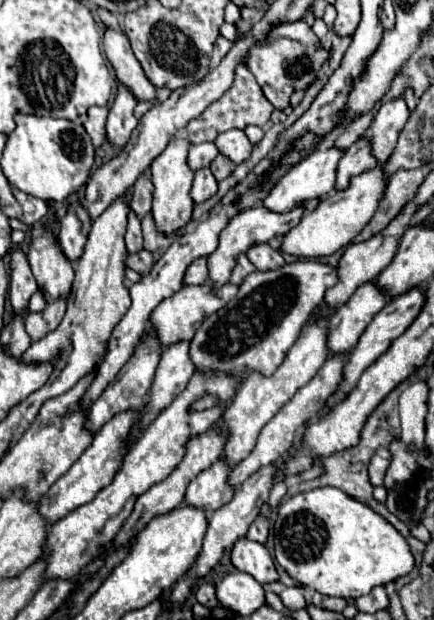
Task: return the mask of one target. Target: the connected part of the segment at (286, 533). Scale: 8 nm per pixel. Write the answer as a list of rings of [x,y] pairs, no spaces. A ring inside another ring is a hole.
[[[334,486],[300,492],[280,504],[274,550],[278,564],[302,586],[346,600],[394,582],[414,568],[406,538],[384,516]]]

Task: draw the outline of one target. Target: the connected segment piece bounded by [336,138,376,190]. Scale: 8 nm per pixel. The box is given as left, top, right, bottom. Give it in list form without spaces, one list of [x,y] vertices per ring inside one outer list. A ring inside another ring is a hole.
[[[360,138],[354,142],[342,156],[338,164],[338,178],[336,178],[336,190],[344,190],[350,186],[350,178],[356,174],[362,174],[362,170],[368,170],[370,166],[376,166],[376,158],[370,154],[370,146],[366,146],[366,140]]]

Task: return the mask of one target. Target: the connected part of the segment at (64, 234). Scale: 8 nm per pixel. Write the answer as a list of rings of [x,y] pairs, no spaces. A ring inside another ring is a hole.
[[[72,204],[66,216],[58,222],[58,246],[68,260],[78,260],[82,256],[86,236],[90,232],[90,218],[80,204]]]

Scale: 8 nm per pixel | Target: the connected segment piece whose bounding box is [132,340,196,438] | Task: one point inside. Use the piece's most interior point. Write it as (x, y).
(175, 369)

